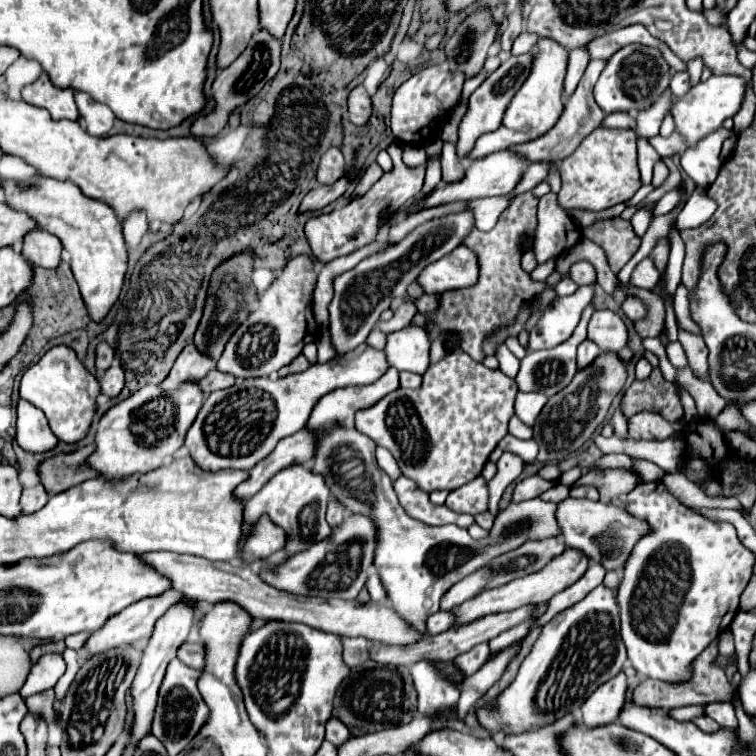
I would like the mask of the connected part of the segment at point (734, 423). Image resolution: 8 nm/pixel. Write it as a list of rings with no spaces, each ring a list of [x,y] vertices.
[[[725,406],[717,420],[719,420],[723,426],[727,426],[727,428],[747,430],[749,426],[747,426],[747,422],[745,422],[745,420],[741,420],[741,414],[737,414],[737,410],[739,410],[739,406]]]

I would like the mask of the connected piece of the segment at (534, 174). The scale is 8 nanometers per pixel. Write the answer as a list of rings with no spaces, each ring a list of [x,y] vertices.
[[[539,162],[539,164],[527,164],[523,176],[521,176],[521,182],[517,184],[517,188],[509,194],[519,194],[519,192],[529,192],[535,184],[543,182],[547,178],[547,164]]]

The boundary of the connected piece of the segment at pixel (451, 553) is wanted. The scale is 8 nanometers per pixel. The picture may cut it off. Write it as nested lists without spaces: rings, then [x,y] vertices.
[[[389,368],[379,380],[359,388],[337,388],[325,394],[313,408],[307,422],[309,430],[323,430],[319,446],[315,446],[313,472],[321,474],[331,490],[333,498],[343,502],[345,510],[351,514],[367,514],[379,530],[379,546],[375,546],[375,562],[383,588],[387,590],[387,606],[395,610],[401,618],[407,618],[419,634],[427,634],[427,618],[439,610],[441,596],[461,578],[475,572],[477,568],[487,566],[495,556],[515,550],[529,538],[549,538],[559,534],[555,522],[553,502],[543,502],[541,498],[525,500],[519,504],[509,504],[499,512],[491,528],[491,536],[483,540],[473,540],[467,530],[459,526],[427,526],[415,522],[405,514],[397,502],[391,478],[379,468],[375,458],[377,444],[371,442],[365,434],[355,430],[355,414],[373,406],[379,398],[399,388],[399,372]]]

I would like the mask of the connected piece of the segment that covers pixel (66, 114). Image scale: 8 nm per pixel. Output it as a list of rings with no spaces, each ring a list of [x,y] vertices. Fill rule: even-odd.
[[[41,72],[41,76],[33,82],[27,84],[23,88],[23,100],[39,106],[39,108],[47,108],[53,120],[77,120],[79,112],[77,112],[77,104],[73,100],[73,90],[71,88],[57,88],[47,72]]]

